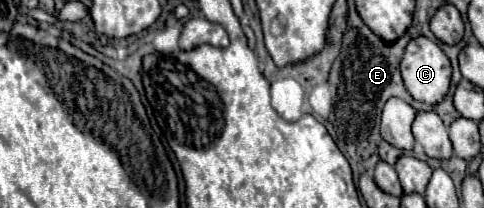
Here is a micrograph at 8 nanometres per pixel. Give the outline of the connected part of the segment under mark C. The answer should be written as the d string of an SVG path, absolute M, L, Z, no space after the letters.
M427 37L413 39L401 61L401 75L409 95L421 103L437 105L451 87L451 63L441 47Z

